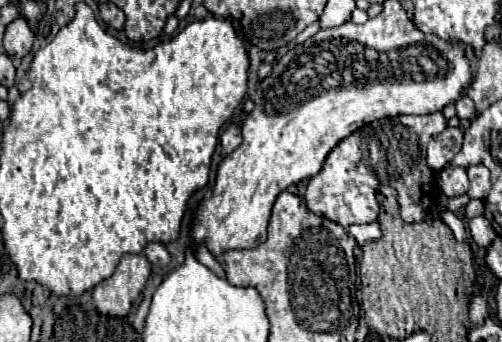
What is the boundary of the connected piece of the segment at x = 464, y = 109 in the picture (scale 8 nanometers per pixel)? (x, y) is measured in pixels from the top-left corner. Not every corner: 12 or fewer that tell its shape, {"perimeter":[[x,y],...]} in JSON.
{"perimeter":[[461,96],[457,106],[457,116],[471,120],[475,104],[469,96]]}

